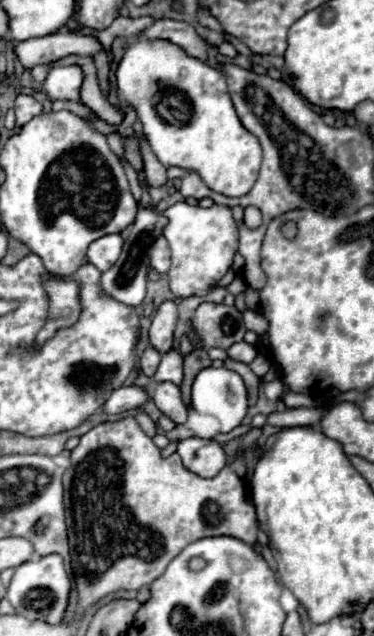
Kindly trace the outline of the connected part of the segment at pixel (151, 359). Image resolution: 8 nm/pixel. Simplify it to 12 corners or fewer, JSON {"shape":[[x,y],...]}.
{"shape":[[147,346],[141,356],[141,370],[153,376],[159,366],[161,354]]}

